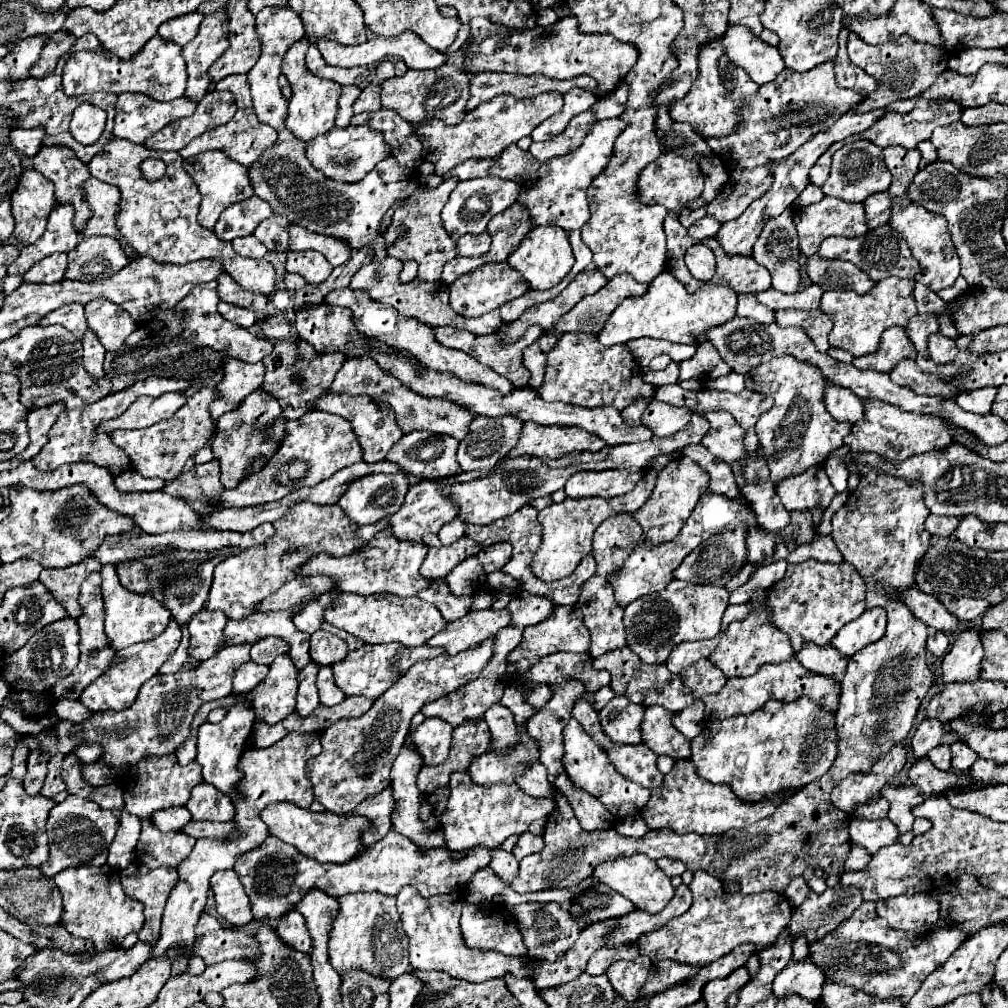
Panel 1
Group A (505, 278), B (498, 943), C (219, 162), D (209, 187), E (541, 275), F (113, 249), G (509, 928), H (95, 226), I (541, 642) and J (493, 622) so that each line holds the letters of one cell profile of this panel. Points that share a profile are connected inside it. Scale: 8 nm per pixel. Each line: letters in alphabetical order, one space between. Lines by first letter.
A
B G
C D
E
F
H
I
J

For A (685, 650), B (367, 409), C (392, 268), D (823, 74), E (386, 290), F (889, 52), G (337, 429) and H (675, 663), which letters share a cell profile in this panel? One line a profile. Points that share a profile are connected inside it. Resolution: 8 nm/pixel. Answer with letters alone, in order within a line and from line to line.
A H
B
C E
D
F
G

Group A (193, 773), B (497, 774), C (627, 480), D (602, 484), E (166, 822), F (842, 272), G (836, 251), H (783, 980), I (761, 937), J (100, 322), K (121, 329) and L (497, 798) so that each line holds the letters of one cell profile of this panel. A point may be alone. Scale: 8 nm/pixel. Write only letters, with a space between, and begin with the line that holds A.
A
B
C D
E
F
G
H
I
J K
L

